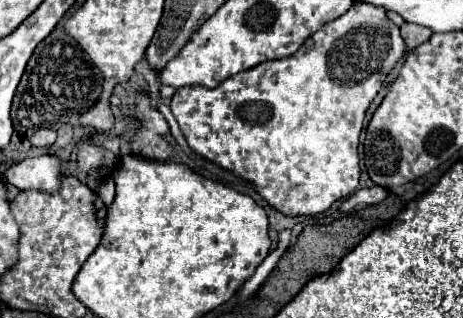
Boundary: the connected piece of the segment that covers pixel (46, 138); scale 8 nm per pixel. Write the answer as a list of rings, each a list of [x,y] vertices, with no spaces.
[[[38,129],[32,135],[32,145],[34,147],[46,147],[46,145],[52,145],[52,143],[54,143],[54,131],[52,129]]]

